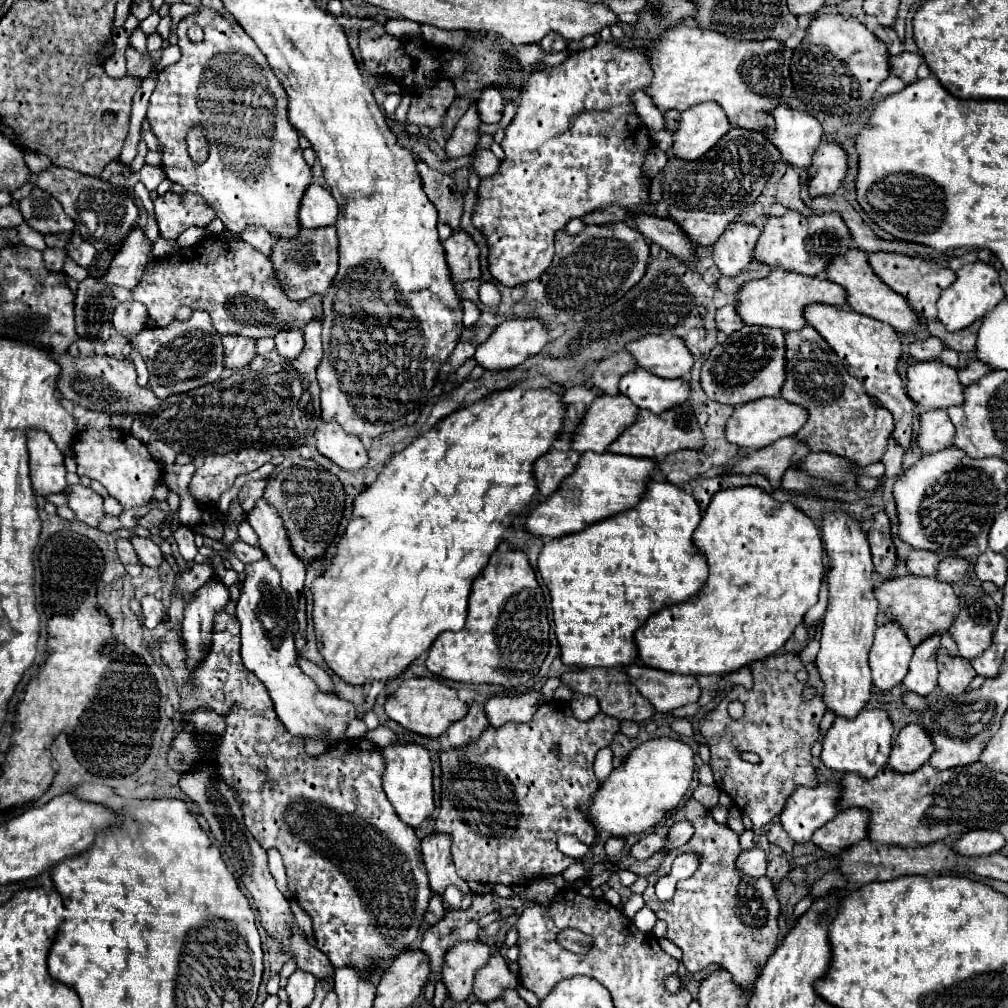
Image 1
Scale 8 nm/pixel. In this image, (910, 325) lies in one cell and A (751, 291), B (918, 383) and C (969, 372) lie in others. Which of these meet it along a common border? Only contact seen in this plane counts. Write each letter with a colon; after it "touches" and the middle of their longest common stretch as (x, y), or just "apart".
A: touches (840, 285)
B: apart
C: apart

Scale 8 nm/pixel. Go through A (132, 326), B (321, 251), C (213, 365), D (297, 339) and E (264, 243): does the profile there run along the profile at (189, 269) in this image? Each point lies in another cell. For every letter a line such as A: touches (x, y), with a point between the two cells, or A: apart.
A: touches (140, 303)
B: touches (284, 288)
C: touches (211, 319)
D: touches (288, 327)
E: touches (256, 248)

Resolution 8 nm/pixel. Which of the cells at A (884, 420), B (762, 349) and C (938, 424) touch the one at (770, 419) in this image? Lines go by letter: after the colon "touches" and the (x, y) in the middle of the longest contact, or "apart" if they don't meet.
A: touches (800, 407)
B: touches (758, 398)
C: apart

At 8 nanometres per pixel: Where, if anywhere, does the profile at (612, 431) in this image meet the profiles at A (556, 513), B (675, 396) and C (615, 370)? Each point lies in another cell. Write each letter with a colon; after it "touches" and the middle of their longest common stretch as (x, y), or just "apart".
A: touches (593, 452)
B: touches (631, 400)
C: touches (612, 394)

